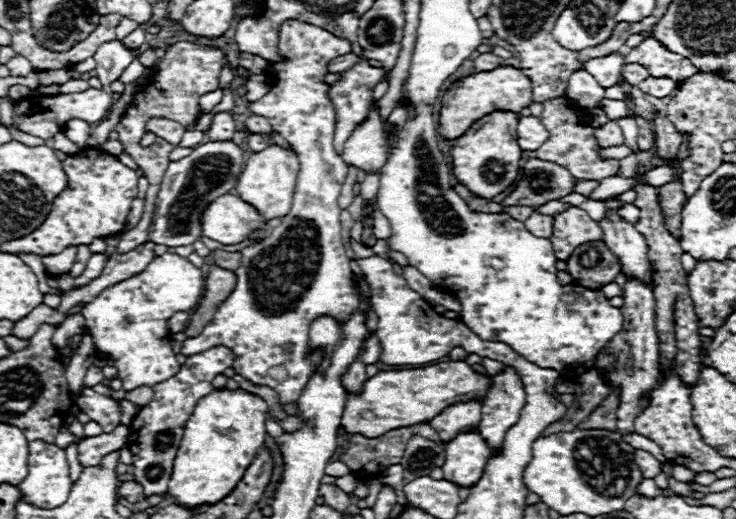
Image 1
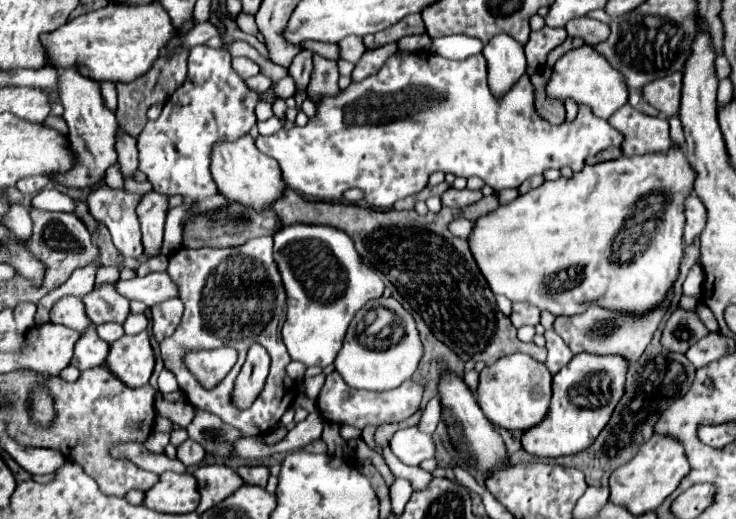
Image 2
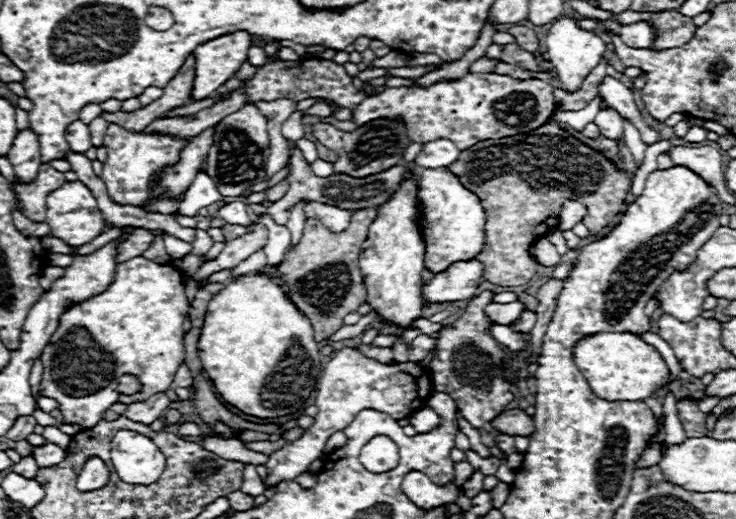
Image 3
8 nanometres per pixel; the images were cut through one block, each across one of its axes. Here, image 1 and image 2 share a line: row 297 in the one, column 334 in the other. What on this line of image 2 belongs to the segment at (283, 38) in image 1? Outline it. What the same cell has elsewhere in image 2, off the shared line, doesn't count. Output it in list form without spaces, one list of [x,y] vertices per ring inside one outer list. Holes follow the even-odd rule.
[[[284,226],[274,234],[274,260],[288,296],[288,318],[282,326],[282,340],[292,360],[320,368],[332,364],[342,348],[352,316],[368,300],[382,296],[385,289],[382,275],[362,262],[346,232],[328,226]]]

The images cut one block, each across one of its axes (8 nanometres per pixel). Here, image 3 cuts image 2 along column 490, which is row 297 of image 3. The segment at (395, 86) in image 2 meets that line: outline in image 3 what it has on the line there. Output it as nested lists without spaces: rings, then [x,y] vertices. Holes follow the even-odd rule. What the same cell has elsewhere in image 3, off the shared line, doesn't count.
[[[144,256],[132,258],[128,262],[120,262],[116,266],[116,280],[112,286],[80,304],[68,308],[62,318],[58,330],[52,334],[50,344],[42,352],[44,374],[40,382],[40,394],[54,398],[60,404],[64,424],[78,424],[84,428],[94,426],[102,420],[104,412],[114,404],[130,404],[148,400],[156,392],[166,392],[174,380],[178,366],[184,362],[184,340],[182,340],[182,326],[184,314],[188,312],[190,304],[186,298],[182,274],[172,268],[170,264],[156,264]],[[132,374],[138,376],[142,382],[142,390],[138,394],[120,394],[116,390],[118,376]]]

